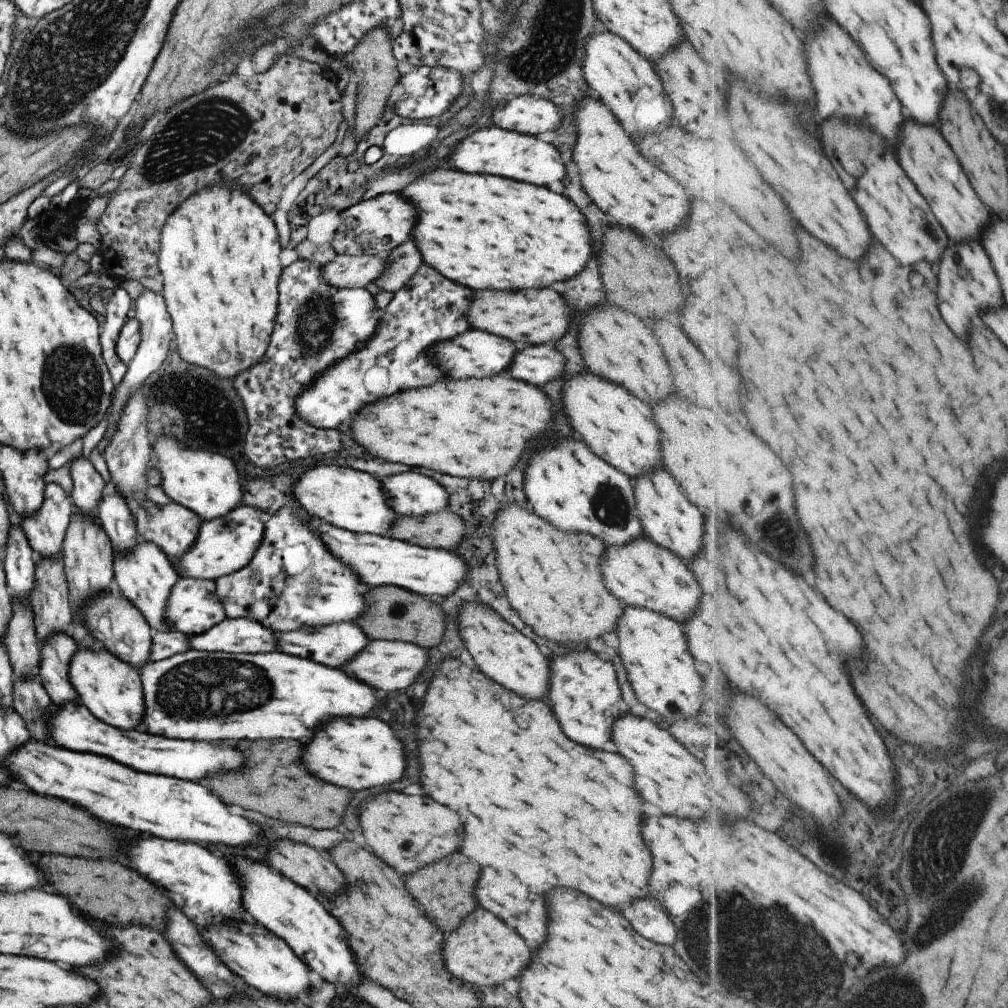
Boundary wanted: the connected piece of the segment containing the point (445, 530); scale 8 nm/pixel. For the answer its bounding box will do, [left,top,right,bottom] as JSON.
[389,509,464,552]

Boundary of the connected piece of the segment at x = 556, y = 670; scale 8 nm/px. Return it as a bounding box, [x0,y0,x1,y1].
[550,647,622,750]

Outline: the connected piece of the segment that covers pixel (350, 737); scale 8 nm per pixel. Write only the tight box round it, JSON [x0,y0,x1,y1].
[304,718,408,791]

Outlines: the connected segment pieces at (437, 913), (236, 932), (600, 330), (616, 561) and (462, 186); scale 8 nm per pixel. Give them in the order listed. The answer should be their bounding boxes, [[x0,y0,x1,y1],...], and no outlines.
[[404,854,482,934],[202,924,314,1000],[580,304,672,406],[600,535,700,622],[399,167,592,292]]

